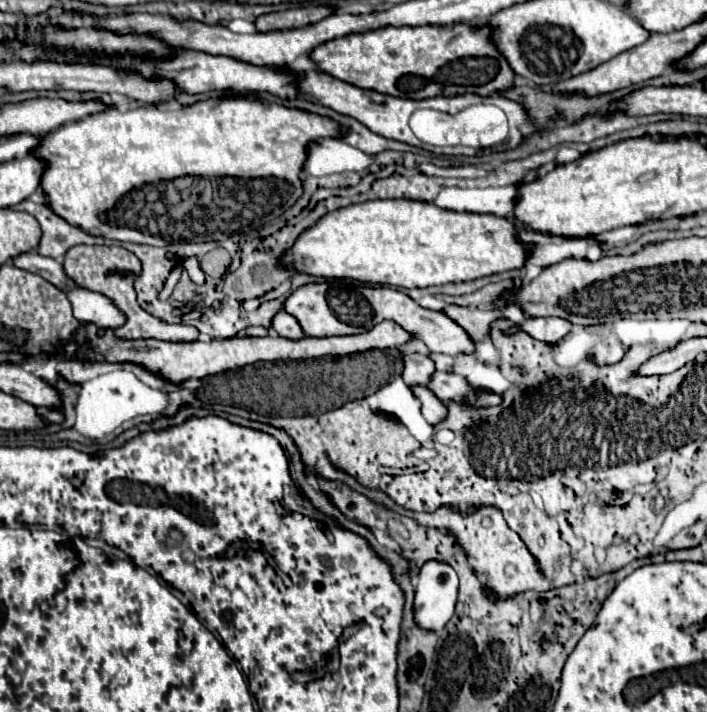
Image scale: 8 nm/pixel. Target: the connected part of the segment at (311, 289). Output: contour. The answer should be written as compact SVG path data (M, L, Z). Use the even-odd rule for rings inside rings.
M333 281L323 283L309 283L297 287L287 299L283 309L293 315L303 333L309 337L329 337L329 335L353 335L365 333L373 329L373 325L381 323L383 319L399 323L405 331L411 331L413 339L419 339L427 345L429 353L463 353L473 351L473 341L467 333L453 323L441 311L423 309L417 305L409 295L393 289L393 287L363 287L363 285L345 285L345 297L339 297L341 287Z

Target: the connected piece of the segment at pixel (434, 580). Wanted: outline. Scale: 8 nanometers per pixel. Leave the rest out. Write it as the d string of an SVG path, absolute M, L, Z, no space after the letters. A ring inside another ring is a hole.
M427 561L415 587L415 621L423 629L441 631L455 613L459 579L449 563Z

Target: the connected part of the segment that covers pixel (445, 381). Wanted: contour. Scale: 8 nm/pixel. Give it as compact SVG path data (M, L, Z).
M439 371L435 379L431 379L433 395L439 395L441 401L469 401L473 405L497 405L501 403L499 395L479 393L475 387L467 385L467 381L459 375Z

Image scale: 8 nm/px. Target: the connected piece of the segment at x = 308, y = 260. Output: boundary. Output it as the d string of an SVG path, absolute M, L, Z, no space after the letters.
M387 199L337 209L299 235L283 265L317 277L357 279L371 285L431 287L523 269L529 251L519 241L515 223L481 213L441 209L427 201Z

